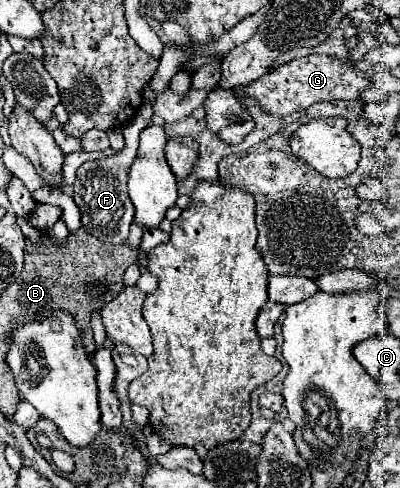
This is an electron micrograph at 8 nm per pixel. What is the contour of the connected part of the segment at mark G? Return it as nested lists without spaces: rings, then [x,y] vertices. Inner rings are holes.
[[[359,26],[356,28],[359,42],[350,51],[346,61],[342,61],[338,57],[330,57],[330,55],[318,55],[318,53],[288,61],[288,63],[276,67],[274,71],[262,75],[260,79],[250,81],[248,85],[244,85],[242,93],[238,93],[238,99],[244,105],[246,105],[248,99],[256,101],[258,107],[264,113],[272,115],[274,119],[284,119],[284,117],[288,117],[292,113],[308,109],[314,103],[320,103],[320,101],[336,101],[336,99],[364,101],[362,99],[362,91],[368,89],[372,85],[372,81],[366,77],[364,71],[356,69],[352,63],[360,61],[366,52],[379,44],[370,32]]]

